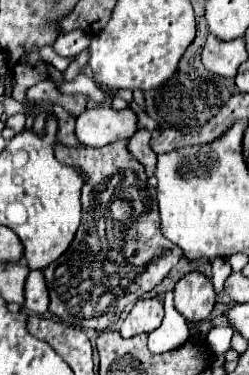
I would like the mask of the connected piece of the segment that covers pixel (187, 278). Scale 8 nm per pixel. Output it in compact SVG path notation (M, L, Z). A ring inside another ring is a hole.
M202 273L184 275L174 287L174 303L176 309L190 323L198 323L208 319L214 307L216 293L212 289L212 281Z

